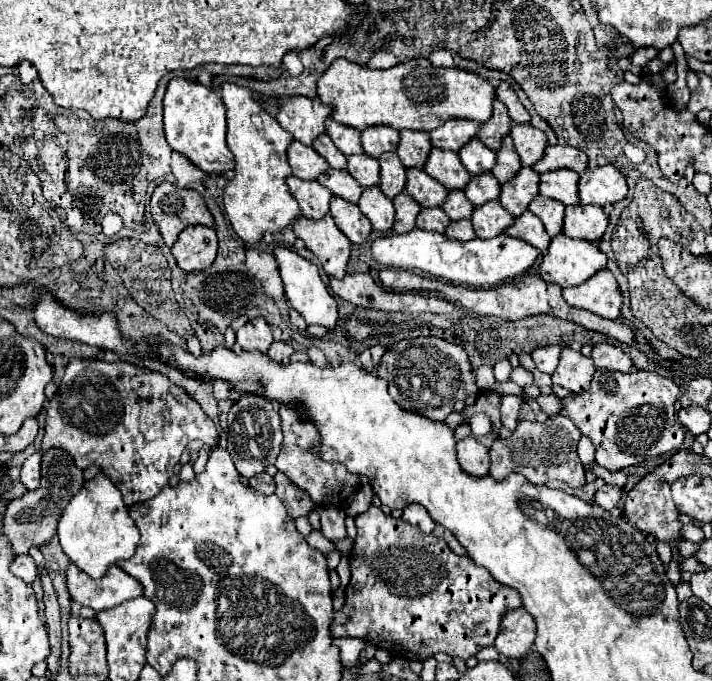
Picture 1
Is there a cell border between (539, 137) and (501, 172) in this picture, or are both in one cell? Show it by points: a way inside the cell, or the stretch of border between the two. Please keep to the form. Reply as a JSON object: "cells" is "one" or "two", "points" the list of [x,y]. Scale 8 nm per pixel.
{"cells":"two","points":[[509,134],[509,136],[512,138],[512,141],[514,142],[515,152],[519,155],[521,166]]}

